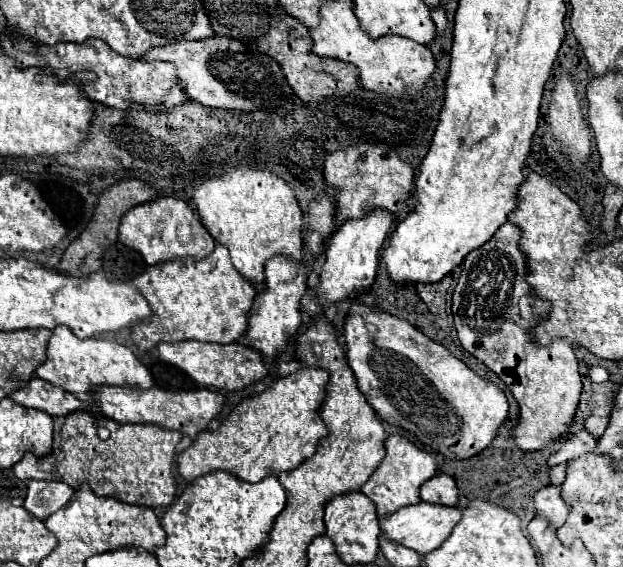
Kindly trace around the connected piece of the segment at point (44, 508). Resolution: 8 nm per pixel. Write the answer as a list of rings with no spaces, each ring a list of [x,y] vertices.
[[[29,481],[27,487],[29,489],[23,507],[41,521],[65,507],[75,493],[73,487],[61,481]]]

